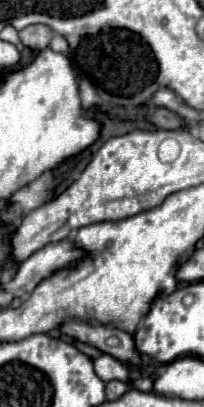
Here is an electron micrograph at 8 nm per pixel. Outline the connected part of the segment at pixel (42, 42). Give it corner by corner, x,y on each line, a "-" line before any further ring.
44,24
28,26
20,30
18,36
20,36
20,42
32,50
44,50
50,44
50,28
46,28

